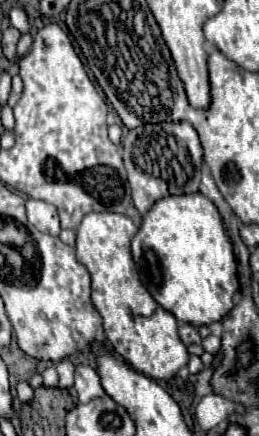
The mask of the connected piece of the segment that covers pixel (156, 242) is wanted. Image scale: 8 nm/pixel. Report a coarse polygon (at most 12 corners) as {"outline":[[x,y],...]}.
{"outline":[[203,194],[157,200],[131,242],[149,294],[223,320],[237,260]]}

